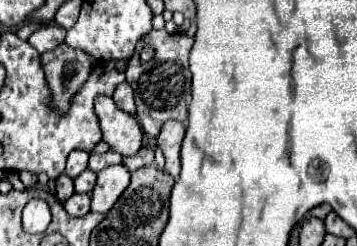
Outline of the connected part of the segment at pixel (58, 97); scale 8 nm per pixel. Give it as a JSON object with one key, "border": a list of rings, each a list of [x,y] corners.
{"border":[[[61,43],[53,51],[41,55],[41,65],[45,69],[49,89],[53,91],[53,105],[67,109],[69,99],[79,91],[85,77],[89,77],[95,59]]]}

